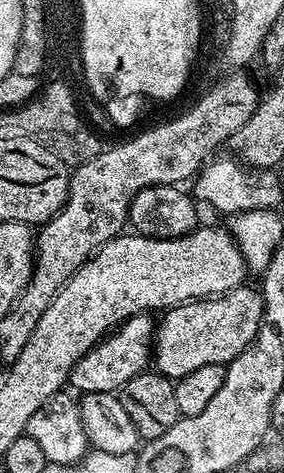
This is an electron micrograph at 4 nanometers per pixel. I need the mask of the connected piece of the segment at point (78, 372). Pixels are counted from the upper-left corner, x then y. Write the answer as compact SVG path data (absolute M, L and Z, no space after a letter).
M138 313L118 326L114 331L106 334L99 344L89 350L73 367L69 378L69 385L76 394L85 393L113 393L118 394L119 388L129 379L148 368L153 357L153 338L156 322L145 313Z

